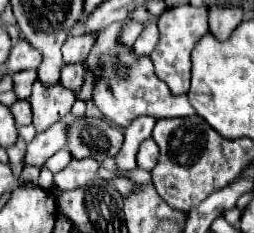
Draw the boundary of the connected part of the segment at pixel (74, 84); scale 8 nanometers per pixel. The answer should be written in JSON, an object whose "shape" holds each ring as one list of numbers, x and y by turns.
{"shape":[[68,64,62,68,62,78,60,78,60,84,66,86,68,90,72,92,78,92,84,84,84,70,82,70,82,64]]}

